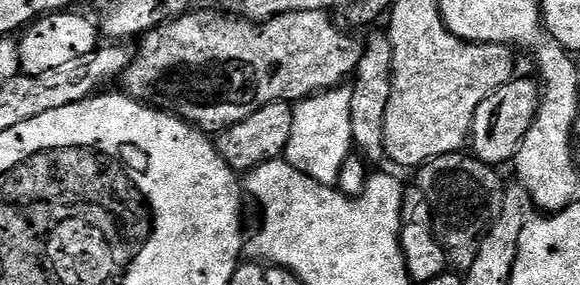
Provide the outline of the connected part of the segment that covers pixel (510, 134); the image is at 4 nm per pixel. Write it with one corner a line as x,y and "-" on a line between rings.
536,80
533,81
509,81
496,89
490,97
483,99
483,103
479,103
469,132
472,156
494,167
502,167
508,161
510,164
516,158
517,148
523,143
527,131
537,117
539,85

